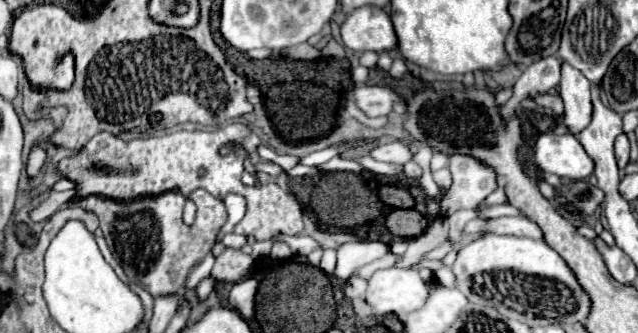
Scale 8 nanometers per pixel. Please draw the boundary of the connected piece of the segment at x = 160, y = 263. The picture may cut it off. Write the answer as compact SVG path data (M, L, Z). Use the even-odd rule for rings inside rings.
M195 189L189 197L181 195L179 191L165 191L131 201L89 195L87 209L99 215L105 241L109 249L117 253L119 265L123 267L127 279L133 275L131 281L143 285L153 297L179 291L189 275L189 269L207 257L217 241L217 233L227 223L227 209L223 201L215 199L205 189ZM187 199L197 205L197 219L193 227L185 225L181 219Z

